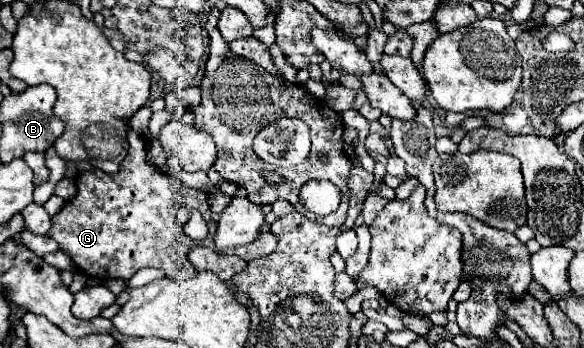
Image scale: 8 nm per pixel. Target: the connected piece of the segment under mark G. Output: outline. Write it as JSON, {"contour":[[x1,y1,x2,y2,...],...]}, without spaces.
{"contour":[[130,129,128,155,120,163,120,171,114,175,104,171,84,171,78,175,78,195,52,217,48,237,52,237,60,245,60,251,64,251,88,277,128,281,142,267,160,267,170,279,194,277,188,251,196,245,196,241,184,233,184,225,194,209,202,213,210,227,208,237,200,241,200,245,210,249,214,245,216,223,210,217,208,195,204,191,186,187,170,173,152,169,146,161,146,149,146,141]]}

